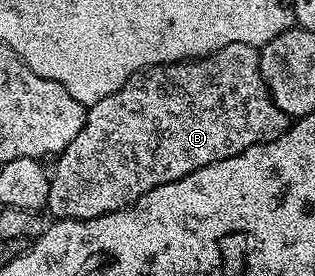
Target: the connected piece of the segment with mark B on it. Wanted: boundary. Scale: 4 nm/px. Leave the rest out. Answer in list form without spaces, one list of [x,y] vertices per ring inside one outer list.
[[[228,43],[228,47],[220,47],[220,51],[207,57],[179,61],[177,65],[154,65],[133,73],[120,91],[89,106],[80,135],[53,162],[46,200],[49,216],[64,221],[87,221],[123,209],[164,183],[184,179],[184,175],[192,175],[200,167],[240,155],[248,147],[284,135],[292,121],[270,98],[260,75],[258,54],[253,45]]]

